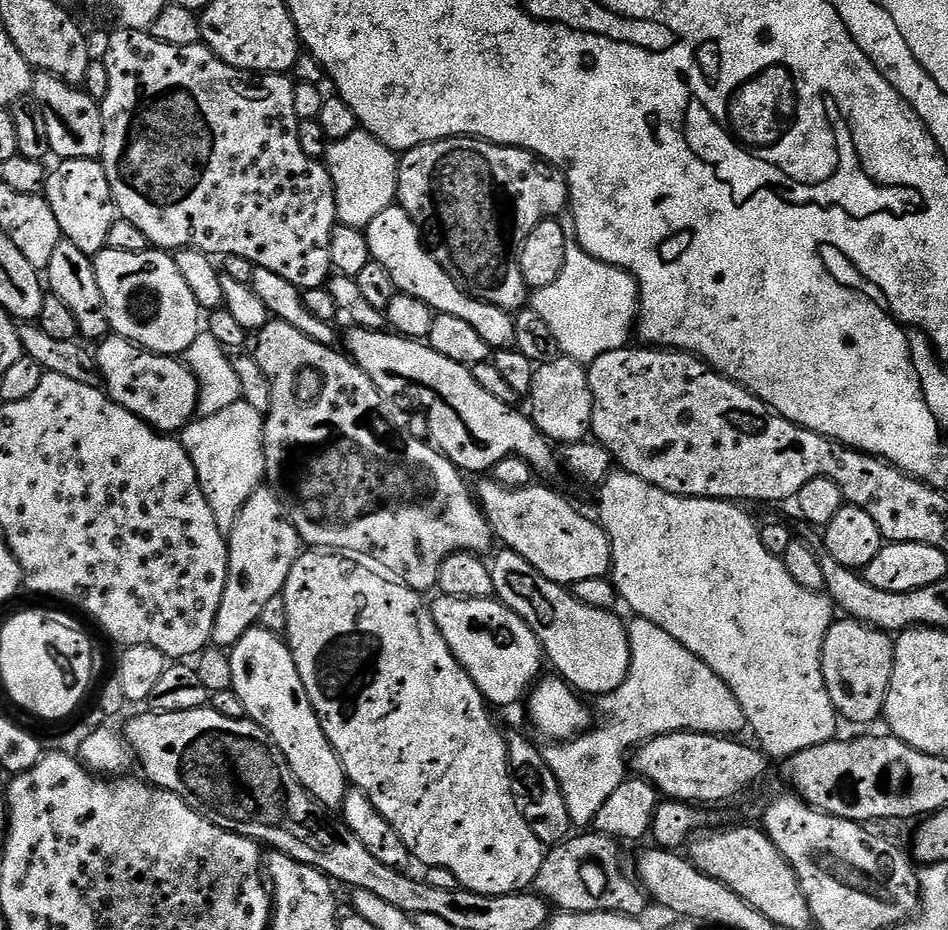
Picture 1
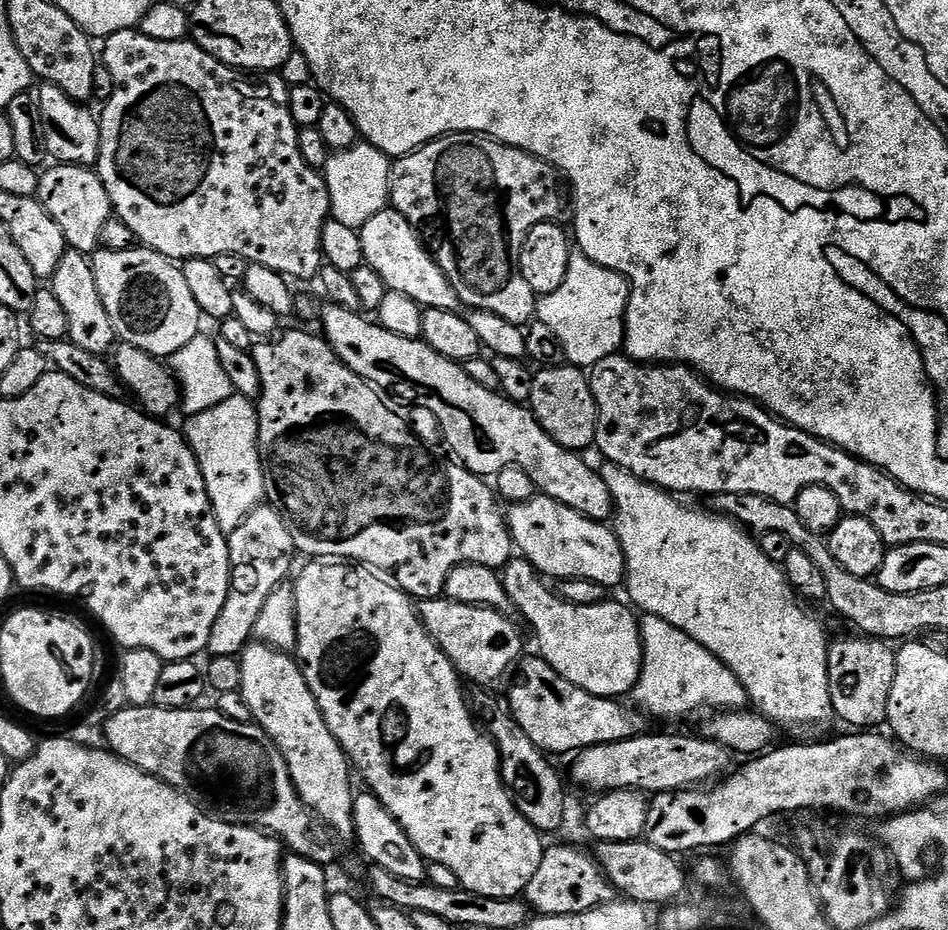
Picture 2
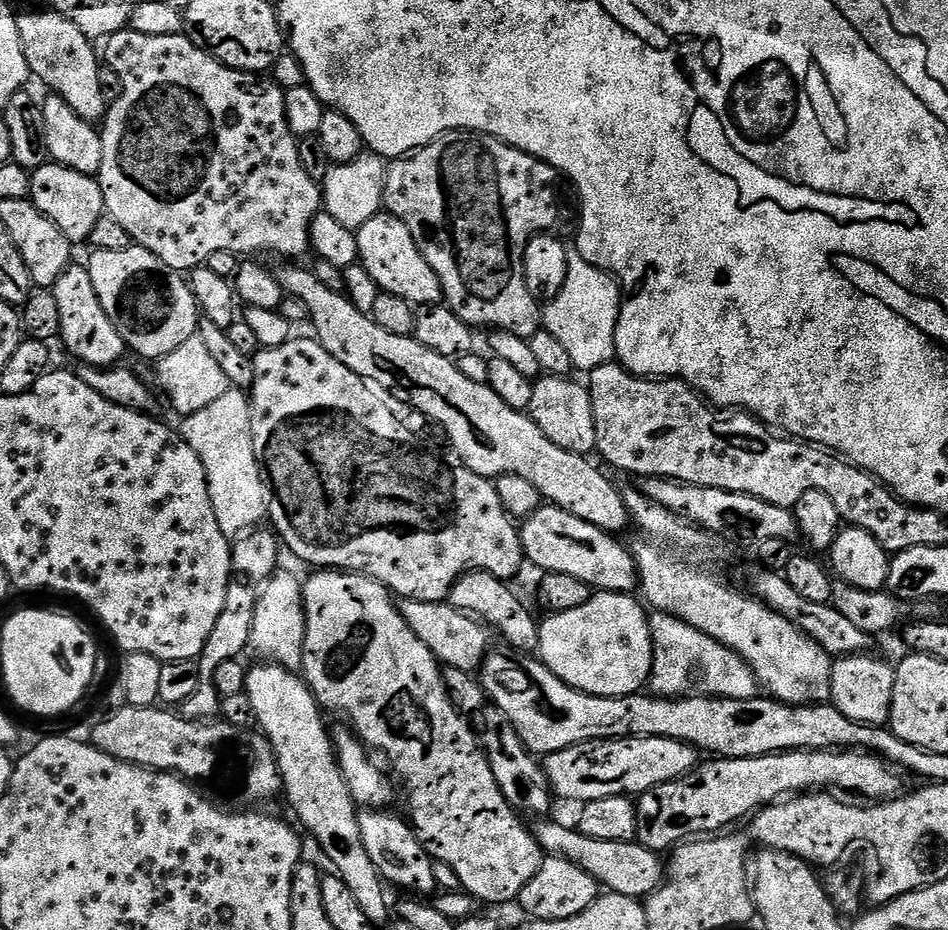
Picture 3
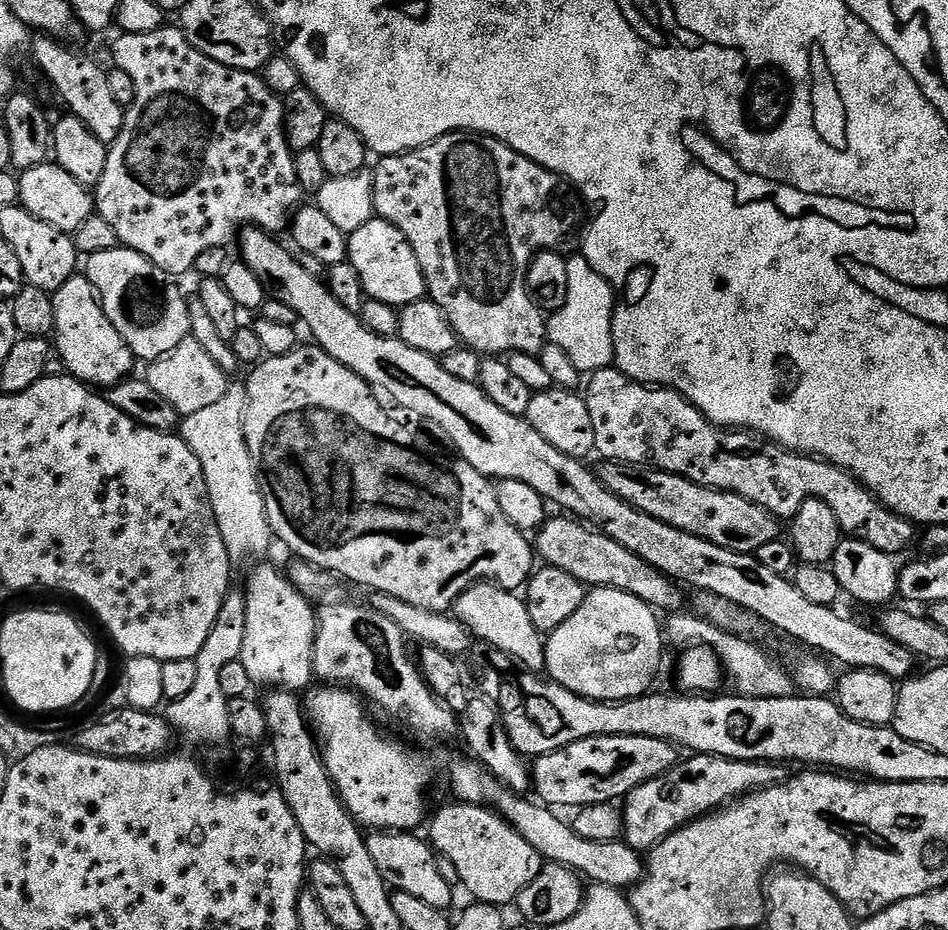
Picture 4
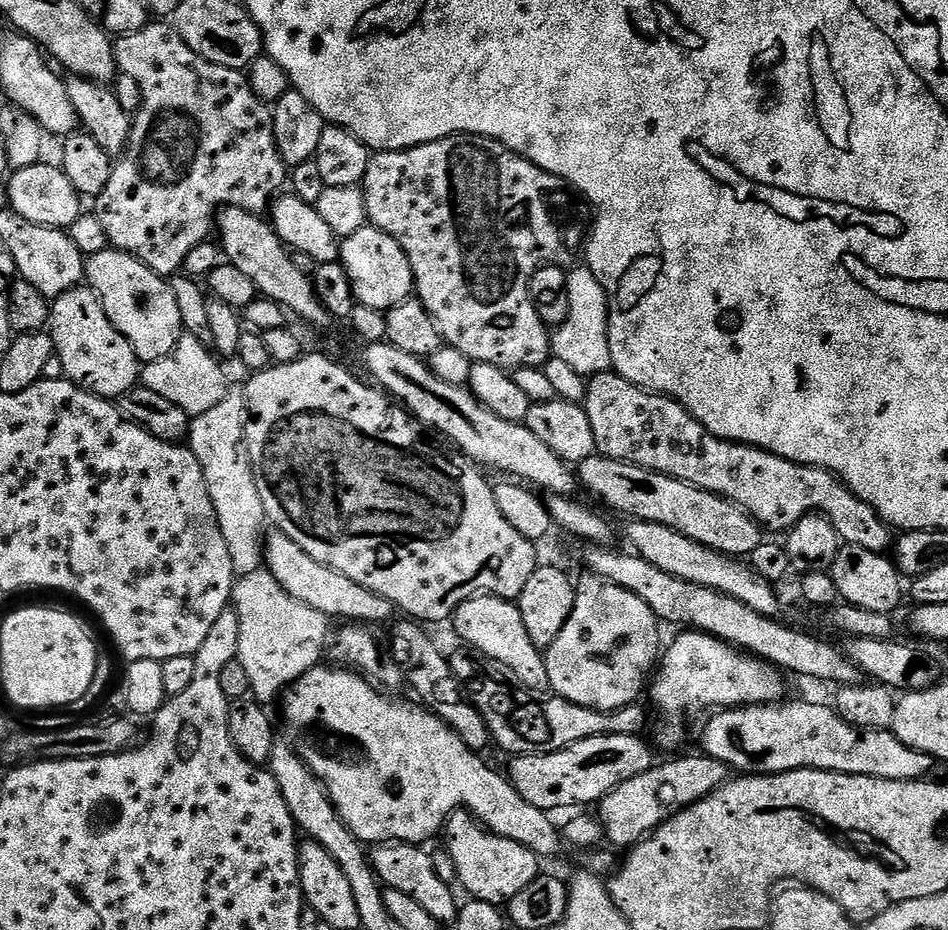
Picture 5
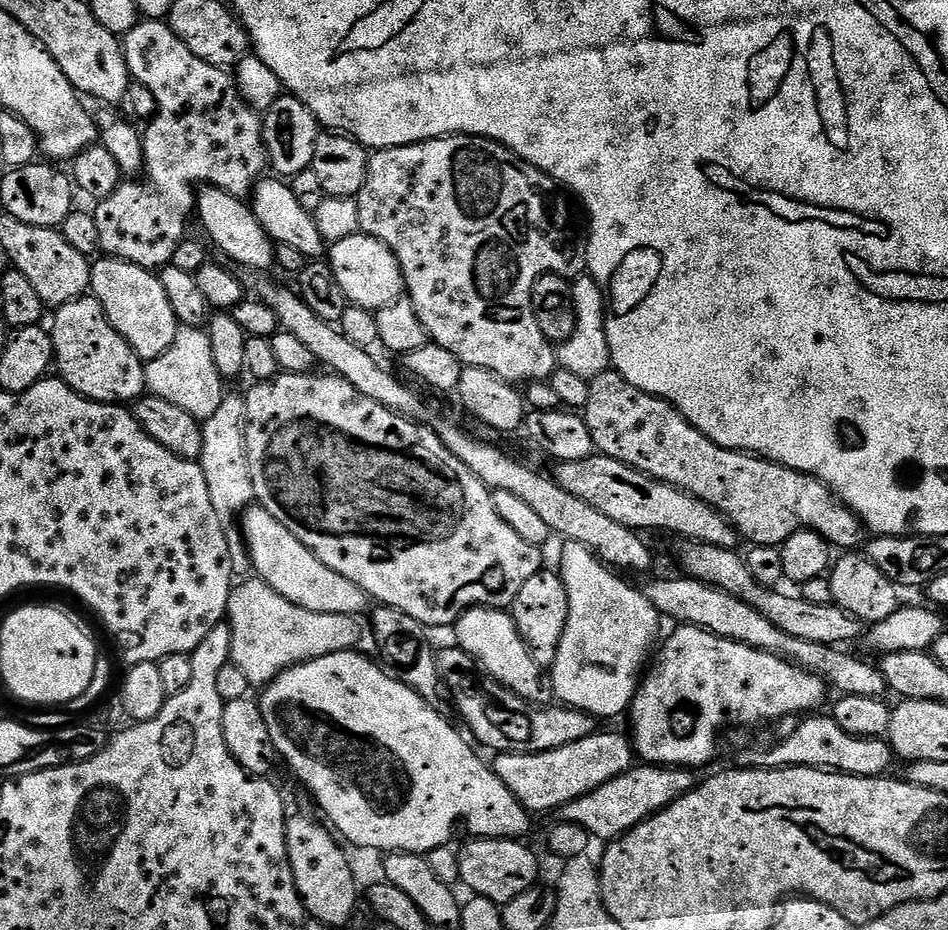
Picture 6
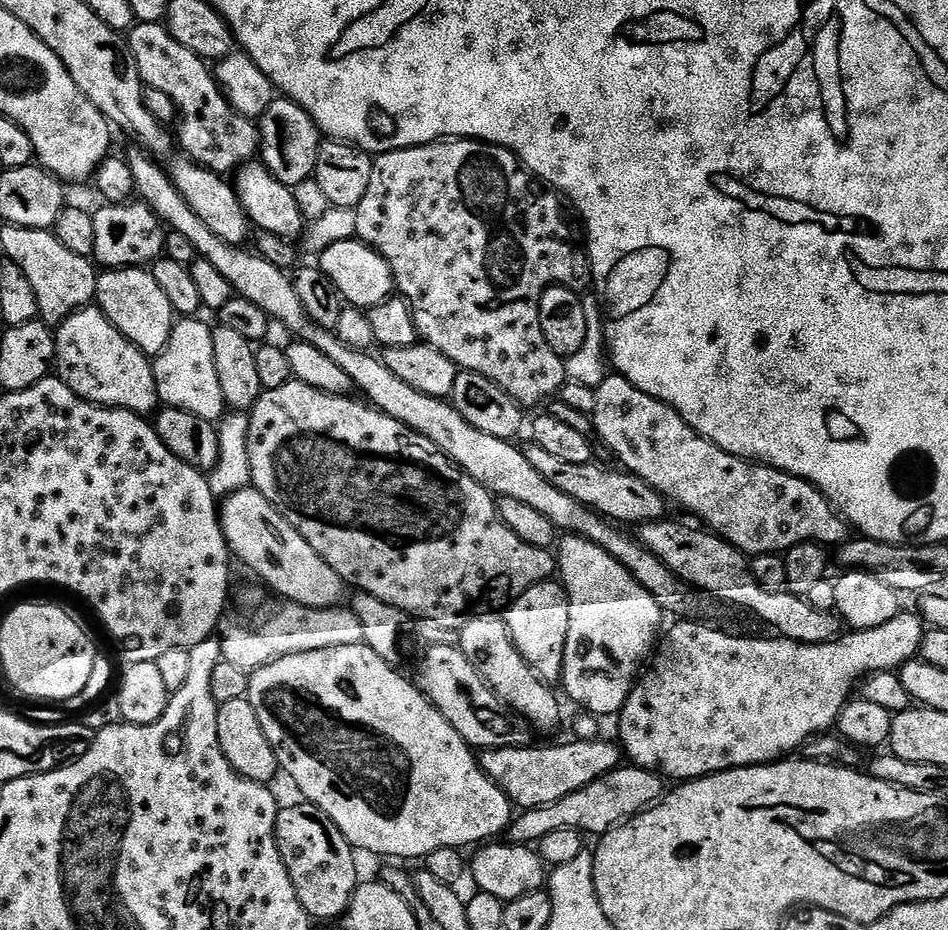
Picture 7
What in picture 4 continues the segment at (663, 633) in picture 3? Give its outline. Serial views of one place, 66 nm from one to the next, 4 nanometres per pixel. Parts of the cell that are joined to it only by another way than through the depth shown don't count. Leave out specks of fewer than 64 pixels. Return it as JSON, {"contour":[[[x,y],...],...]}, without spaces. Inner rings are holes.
{"contour":[[[687,611],[672,614],[666,620],[666,636],[680,647],[680,650],[710,646],[716,651],[721,665],[726,673],[727,679],[736,683],[735,691],[741,696],[753,696],[754,698],[786,698],[793,695],[794,680],[788,676],[759,648],[740,636],[735,636],[735,631],[725,630],[712,623],[703,615],[690,616]]]}

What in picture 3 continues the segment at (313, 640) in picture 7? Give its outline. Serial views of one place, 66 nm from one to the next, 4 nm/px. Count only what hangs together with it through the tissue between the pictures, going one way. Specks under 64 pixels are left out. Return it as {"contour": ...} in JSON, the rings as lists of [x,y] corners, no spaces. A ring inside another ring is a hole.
{"contour":[[[279,569],[261,588],[255,606],[249,647],[267,663],[277,664],[288,671],[299,671],[304,662],[305,612],[303,583],[296,575]]]}

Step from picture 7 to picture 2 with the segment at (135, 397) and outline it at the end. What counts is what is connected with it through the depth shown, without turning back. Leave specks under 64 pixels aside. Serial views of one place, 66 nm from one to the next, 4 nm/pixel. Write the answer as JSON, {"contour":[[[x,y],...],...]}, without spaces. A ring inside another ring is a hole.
{"contour":[[[65,252],[62,262],[58,262],[58,270],[52,275],[50,287],[58,302],[62,302],[62,310],[66,310],[67,339],[90,354],[104,356],[111,353],[118,337],[110,322],[110,314],[106,314],[106,306],[102,306],[102,294],[98,294],[91,259],[83,252]]]}

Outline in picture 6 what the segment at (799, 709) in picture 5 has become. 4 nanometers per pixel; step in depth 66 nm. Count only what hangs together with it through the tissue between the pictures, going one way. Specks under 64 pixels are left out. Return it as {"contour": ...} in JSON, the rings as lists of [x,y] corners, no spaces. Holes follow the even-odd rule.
{"contour":[[[812,714],[801,719],[800,724],[785,740],[772,744],[769,748],[744,748],[740,752],[739,763],[746,768],[823,768],[833,772],[845,772],[848,776],[878,776],[883,777],[884,772],[894,761],[894,753],[887,739],[871,740],[858,738],[854,734],[846,734],[842,726],[828,714]]]}

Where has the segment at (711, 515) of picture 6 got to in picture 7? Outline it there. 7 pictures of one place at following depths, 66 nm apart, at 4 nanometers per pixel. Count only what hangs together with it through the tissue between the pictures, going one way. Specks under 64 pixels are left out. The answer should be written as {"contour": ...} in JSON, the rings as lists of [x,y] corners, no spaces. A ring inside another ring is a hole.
{"contour":[[[529,443],[524,448],[524,457],[530,466],[542,474],[555,489],[568,494],[570,498],[577,498],[578,502],[582,502],[583,505],[613,523],[626,522],[635,525],[665,517],[666,501],[664,497],[632,473],[616,468],[608,470],[598,466],[599,463],[596,462],[590,464],[563,463],[560,458],[552,457],[546,450],[542,450],[534,443]]]}

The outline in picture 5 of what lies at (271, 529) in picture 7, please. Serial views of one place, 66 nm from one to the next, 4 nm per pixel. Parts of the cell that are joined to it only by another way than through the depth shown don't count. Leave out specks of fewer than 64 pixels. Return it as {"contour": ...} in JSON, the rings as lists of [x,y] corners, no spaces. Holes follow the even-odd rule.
{"contour":[[[275,530],[267,533],[264,562],[266,569],[277,579],[286,594],[328,617],[341,616],[344,622],[367,622],[372,626],[380,626],[383,620],[393,619],[394,606],[389,600],[366,590],[366,586],[358,586],[358,582],[346,578],[346,574],[338,574],[330,566],[314,562],[314,558],[310,558],[310,554],[306,554],[298,542],[286,538],[286,534]]]}

